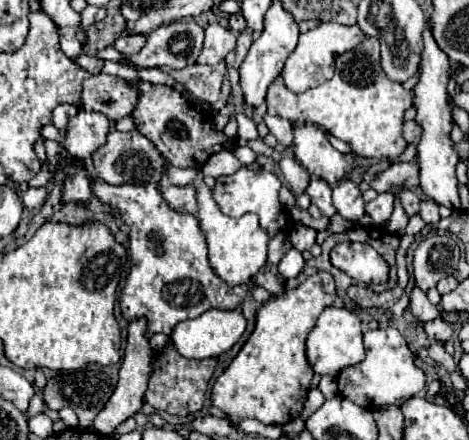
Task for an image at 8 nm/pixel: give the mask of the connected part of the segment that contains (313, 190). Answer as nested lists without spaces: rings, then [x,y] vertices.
[[[311,178],[311,184],[307,186],[307,194],[311,198],[311,204],[315,204],[325,216],[333,216],[337,210],[331,202],[331,186],[325,180],[319,178]]]

